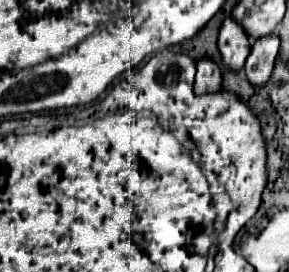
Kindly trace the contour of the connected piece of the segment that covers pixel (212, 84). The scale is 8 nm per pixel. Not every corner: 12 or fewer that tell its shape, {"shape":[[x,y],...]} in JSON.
{"shape":[[196,62],[194,94],[214,94],[222,86],[220,68]]}

